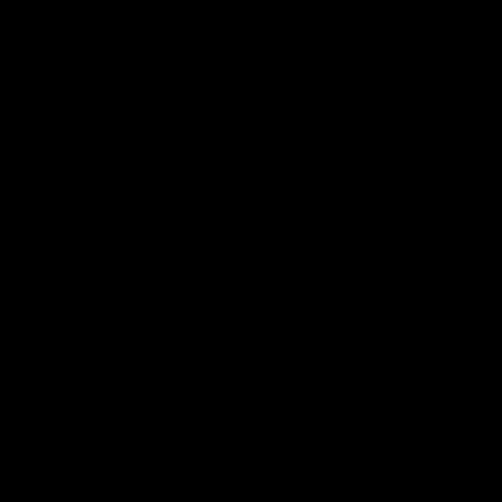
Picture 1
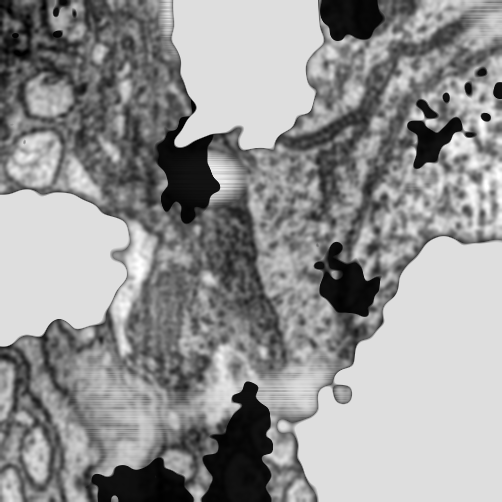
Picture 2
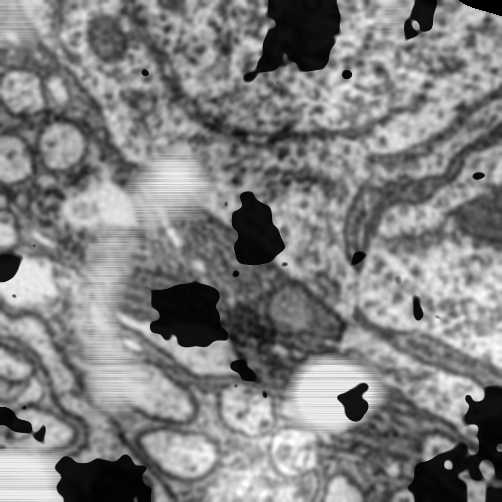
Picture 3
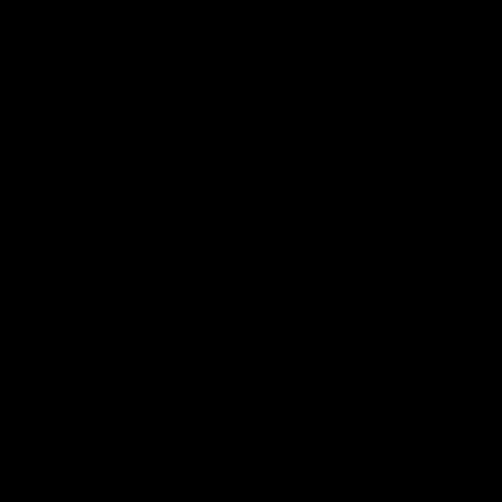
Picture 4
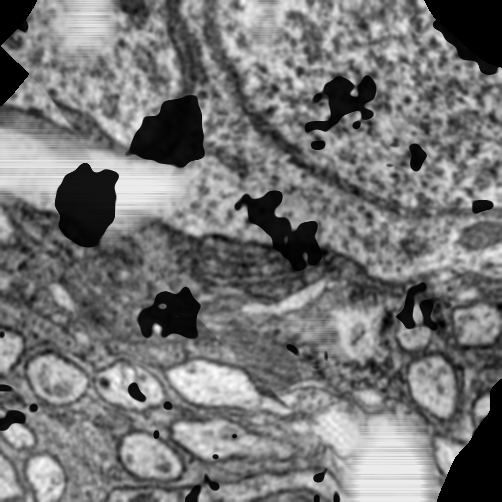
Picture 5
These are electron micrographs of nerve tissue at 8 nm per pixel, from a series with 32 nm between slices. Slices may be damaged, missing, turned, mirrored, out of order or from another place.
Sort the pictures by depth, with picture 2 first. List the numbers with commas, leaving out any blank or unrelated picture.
2, 3, 5

